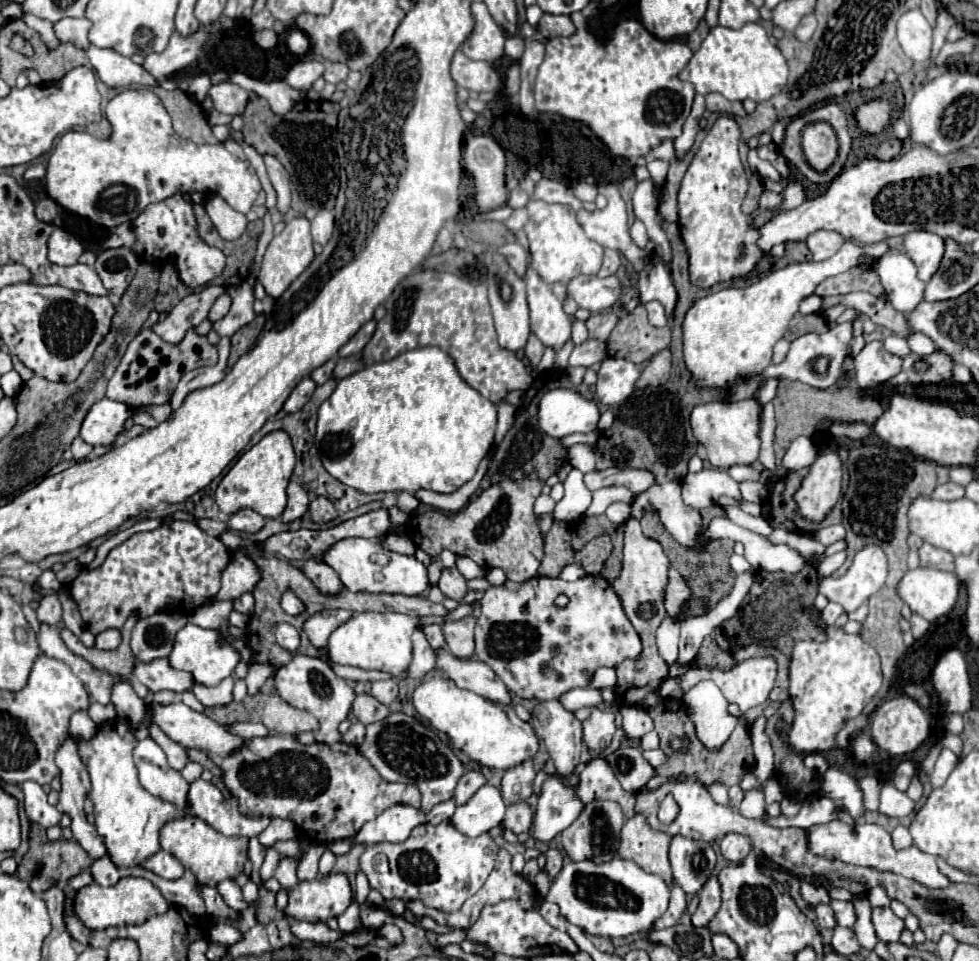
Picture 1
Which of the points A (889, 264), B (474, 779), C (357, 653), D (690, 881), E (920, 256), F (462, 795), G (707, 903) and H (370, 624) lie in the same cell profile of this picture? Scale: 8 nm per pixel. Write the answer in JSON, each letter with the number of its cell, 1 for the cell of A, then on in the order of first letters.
{"A":1,"B":2,"C":3,"D":4,"E":5,"F":2,"G":6,"H":3}

